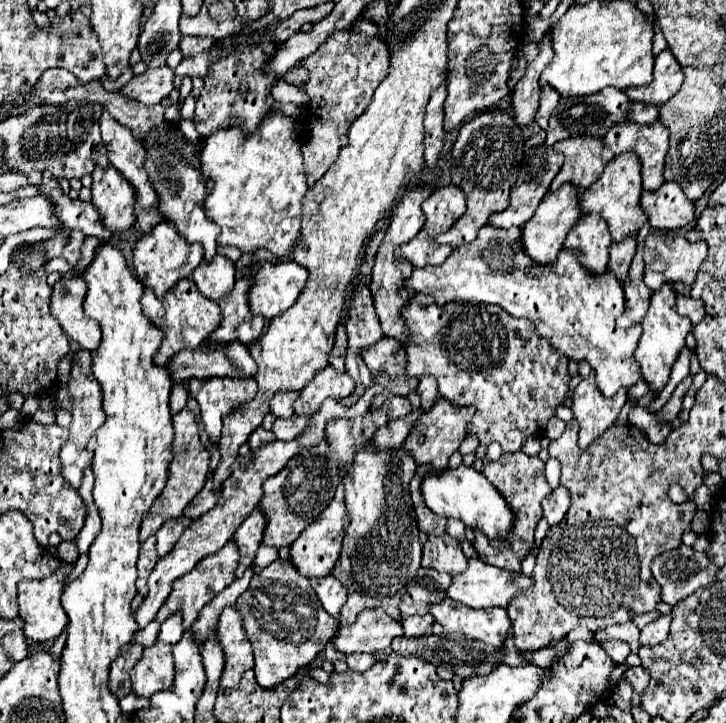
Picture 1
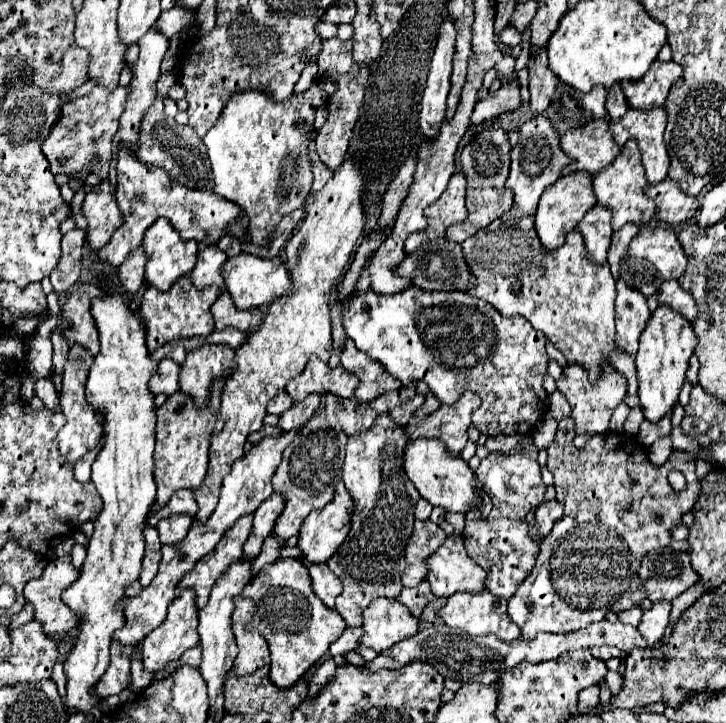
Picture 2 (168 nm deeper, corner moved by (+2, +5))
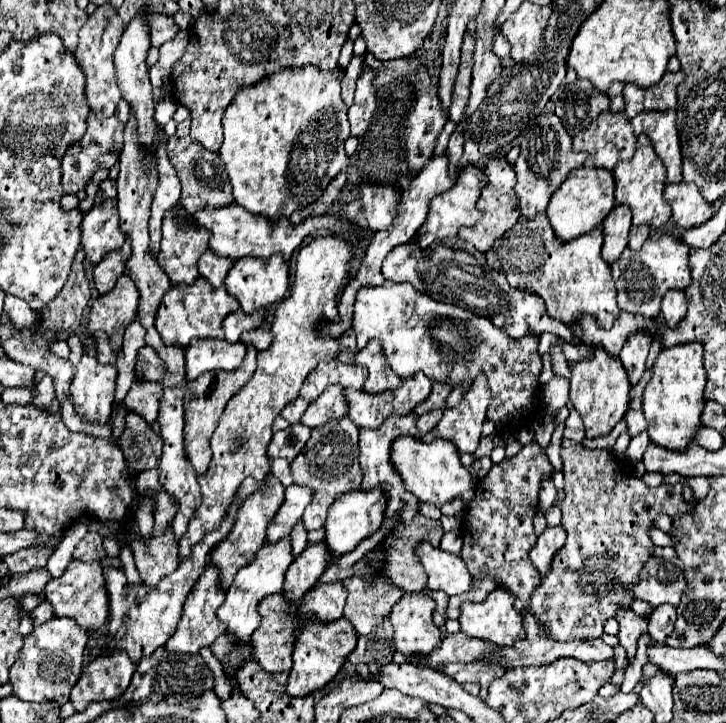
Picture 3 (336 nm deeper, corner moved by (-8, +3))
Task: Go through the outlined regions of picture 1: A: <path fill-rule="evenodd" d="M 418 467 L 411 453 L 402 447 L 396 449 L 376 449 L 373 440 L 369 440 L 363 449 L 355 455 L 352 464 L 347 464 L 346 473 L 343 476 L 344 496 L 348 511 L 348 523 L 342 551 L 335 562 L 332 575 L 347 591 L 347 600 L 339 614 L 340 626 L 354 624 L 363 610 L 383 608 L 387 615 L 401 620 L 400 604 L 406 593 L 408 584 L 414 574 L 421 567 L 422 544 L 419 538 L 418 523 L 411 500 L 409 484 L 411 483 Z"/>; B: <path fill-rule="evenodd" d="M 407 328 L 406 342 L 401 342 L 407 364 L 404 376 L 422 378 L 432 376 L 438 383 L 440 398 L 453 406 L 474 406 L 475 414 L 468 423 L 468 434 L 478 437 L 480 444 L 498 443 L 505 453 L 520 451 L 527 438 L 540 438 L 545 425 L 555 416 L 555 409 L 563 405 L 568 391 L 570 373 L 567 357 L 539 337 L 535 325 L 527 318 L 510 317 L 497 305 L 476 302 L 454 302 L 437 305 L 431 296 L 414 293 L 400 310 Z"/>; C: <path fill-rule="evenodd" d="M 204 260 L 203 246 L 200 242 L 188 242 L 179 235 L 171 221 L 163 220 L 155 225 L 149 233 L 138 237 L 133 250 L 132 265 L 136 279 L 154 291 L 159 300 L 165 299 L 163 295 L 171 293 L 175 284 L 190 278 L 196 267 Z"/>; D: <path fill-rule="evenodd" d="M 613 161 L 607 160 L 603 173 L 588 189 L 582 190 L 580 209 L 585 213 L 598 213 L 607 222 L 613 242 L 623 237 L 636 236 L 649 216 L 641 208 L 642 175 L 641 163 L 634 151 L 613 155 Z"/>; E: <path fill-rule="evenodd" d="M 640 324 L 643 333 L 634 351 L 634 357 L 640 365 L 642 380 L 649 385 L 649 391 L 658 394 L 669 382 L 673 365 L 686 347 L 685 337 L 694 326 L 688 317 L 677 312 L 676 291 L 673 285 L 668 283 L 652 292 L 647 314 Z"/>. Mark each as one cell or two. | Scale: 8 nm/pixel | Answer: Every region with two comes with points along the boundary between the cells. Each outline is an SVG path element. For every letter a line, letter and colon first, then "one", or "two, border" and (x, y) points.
A: one
B: one
C: one
D: one
E: one

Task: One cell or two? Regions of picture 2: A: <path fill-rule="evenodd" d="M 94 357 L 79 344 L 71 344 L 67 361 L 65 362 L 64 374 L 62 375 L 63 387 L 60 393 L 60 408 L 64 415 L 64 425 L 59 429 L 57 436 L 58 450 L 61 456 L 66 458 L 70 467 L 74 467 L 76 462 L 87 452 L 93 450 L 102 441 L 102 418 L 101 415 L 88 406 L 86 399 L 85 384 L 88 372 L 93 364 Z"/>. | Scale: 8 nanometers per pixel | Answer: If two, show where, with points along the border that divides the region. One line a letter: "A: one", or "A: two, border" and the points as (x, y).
A: one

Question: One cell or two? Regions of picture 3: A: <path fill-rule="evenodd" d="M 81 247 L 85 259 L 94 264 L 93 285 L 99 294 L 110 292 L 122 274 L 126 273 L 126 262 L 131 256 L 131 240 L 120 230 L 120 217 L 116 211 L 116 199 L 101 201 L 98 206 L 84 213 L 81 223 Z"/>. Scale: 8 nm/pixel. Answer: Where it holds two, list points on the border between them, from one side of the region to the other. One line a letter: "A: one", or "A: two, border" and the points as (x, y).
A: two, border (126, 237), (120, 247), (108, 252), (95, 265)

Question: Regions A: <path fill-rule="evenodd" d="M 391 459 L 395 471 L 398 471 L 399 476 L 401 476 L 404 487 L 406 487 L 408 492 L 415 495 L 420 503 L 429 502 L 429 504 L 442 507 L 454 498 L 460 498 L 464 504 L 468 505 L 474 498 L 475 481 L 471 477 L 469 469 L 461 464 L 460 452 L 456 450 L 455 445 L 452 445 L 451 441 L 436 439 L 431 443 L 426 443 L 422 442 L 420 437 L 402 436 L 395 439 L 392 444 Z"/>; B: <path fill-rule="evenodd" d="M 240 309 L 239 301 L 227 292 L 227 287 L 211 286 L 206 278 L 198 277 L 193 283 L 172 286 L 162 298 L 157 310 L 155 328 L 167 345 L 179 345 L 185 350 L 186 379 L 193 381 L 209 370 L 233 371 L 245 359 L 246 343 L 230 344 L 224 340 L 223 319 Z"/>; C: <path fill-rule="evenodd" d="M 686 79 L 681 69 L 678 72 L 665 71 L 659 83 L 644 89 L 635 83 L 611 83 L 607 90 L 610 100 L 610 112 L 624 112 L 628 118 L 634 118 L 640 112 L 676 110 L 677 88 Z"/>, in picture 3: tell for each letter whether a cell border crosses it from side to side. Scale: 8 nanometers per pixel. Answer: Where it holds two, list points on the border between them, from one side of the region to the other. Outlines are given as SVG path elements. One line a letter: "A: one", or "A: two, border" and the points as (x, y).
A: one
B: two, border (223, 339), (199, 337), (183, 348)
C: two, border (625, 83), (622, 89), (624, 111)

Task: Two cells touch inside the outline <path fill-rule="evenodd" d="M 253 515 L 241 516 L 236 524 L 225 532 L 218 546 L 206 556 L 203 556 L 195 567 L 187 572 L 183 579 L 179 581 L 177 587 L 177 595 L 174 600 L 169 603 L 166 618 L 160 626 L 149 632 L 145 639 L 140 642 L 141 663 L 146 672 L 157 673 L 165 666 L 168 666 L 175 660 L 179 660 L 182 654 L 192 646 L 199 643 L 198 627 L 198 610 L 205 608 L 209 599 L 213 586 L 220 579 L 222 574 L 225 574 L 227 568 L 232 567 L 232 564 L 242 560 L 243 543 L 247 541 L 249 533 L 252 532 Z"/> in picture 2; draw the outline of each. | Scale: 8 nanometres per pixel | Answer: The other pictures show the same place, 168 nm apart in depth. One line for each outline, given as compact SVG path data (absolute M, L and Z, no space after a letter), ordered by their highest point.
M253 515L241 516L236 524L225 532L218 546L206 556L203 556L195 567L187 572L179 581L177 593L186 589L193 589L196 595L195 603L198 610L205 608L213 586L225 574L227 568L242 560L243 543L252 532Z
M193 589L183 590L177 593L174 600L169 603L166 618L160 626L149 632L145 639L140 642L141 663L146 672L157 673L165 666L168 666L175 660L179 660L182 654L192 646L199 643L198 627L198 608L195 603L196 595Z

